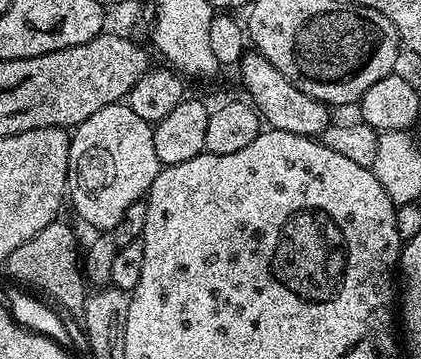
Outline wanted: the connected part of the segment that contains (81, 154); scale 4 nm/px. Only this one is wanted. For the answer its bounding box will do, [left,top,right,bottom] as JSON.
[66,104,159,231]

